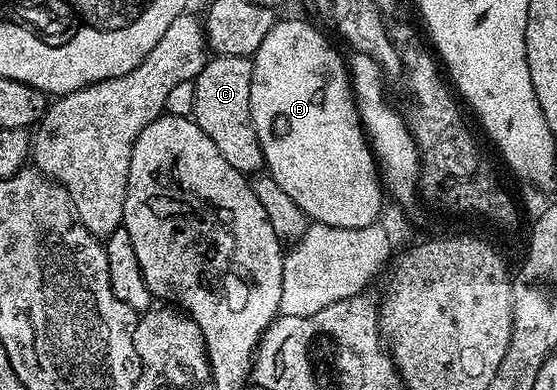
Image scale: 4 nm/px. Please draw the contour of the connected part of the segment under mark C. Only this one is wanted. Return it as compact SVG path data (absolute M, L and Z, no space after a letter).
M215 55L208 58L205 69L193 82L196 96L193 101L193 118L196 125L217 145L221 157L248 177L264 170L263 150L253 129L249 109L249 85L253 81L253 62L246 55Z

